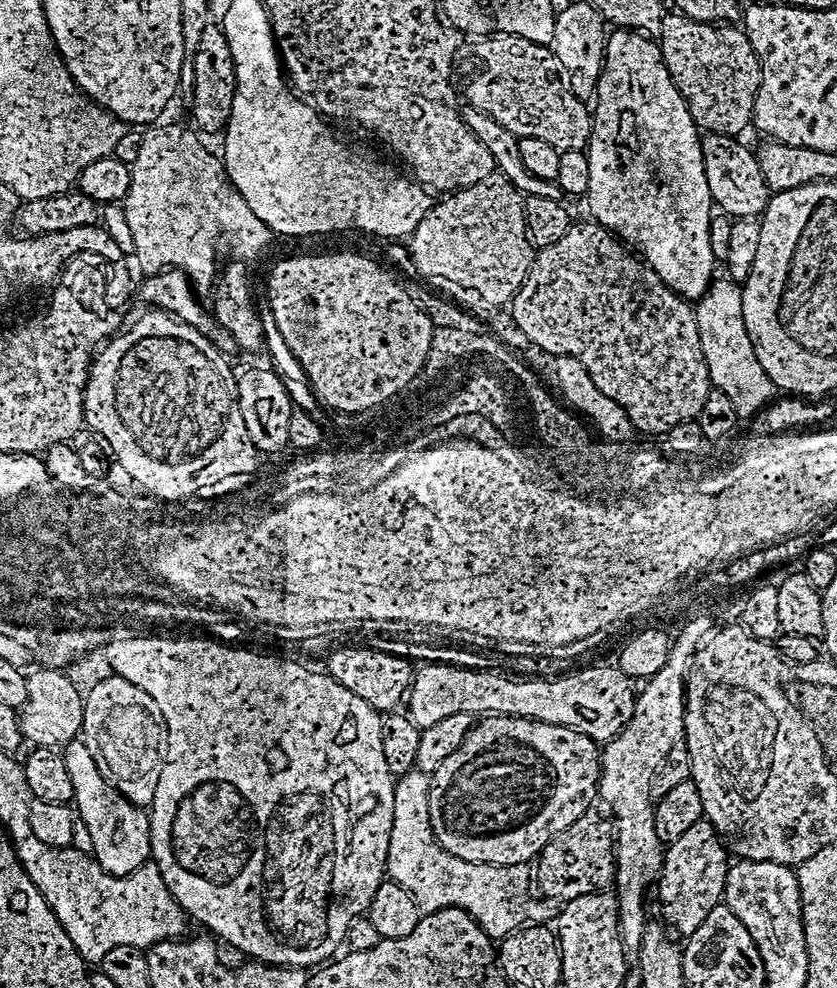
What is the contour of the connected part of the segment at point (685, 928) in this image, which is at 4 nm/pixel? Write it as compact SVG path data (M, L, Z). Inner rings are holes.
M702 818L663 849L663 860L654 892L660 895L659 915L663 923L681 937L692 936L694 930L706 922L706 914L710 914L710 910L714 910L714 906L718 906L724 899L730 852L720 840L724 841L715 825Z

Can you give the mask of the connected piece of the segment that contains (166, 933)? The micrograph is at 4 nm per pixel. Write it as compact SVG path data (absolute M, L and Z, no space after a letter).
M32 835L18 841L15 850L30 882L46 898L62 930L66 930L85 962L100 961L114 946L147 950L163 940L185 935L186 913L170 894L155 860L149 858L137 863L133 872L111 876L91 855L71 846L46 846L46 842L38 842Z

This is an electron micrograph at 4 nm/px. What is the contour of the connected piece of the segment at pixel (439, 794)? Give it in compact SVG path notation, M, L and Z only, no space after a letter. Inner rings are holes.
M488 714L481 722L473 723L472 729L468 732L468 737L450 754L450 758L443 760L440 765L430 774L432 785L428 791L428 809L430 810L430 826L436 841L444 847L450 854L462 858L466 862L475 864L528 864L539 857L541 850L570 822L578 819L583 812L589 811L588 804L593 799L597 799L597 785L600 783L600 754L601 749L597 741L591 740L586 734L582 734L573 728L567 728L561 724L551 724L541 720L531 720L525 716L505 716L503 714Z

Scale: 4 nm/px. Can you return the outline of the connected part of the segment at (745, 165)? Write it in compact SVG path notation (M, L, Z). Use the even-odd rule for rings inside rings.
M717 132L701 135L700 149L704 159L706 186L710 186L713 205L729 218L759 218L763 216L770 193L766 178L762 178L757 153L752 152L739 139Z

